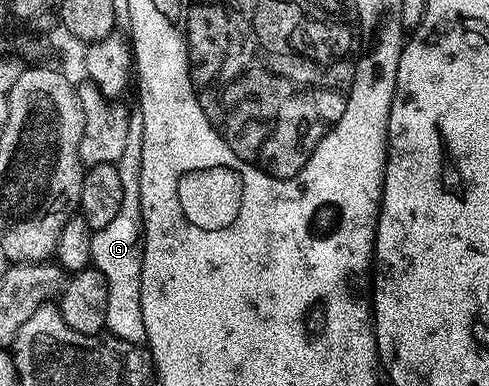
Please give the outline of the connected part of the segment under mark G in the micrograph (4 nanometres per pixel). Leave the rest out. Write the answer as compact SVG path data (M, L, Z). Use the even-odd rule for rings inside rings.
M139 112L128 113L126 147L122 150L122 159L116 162L118 175L122 179L122 207L118 215L106 227L92 234L92 265L102 275L106 275L108 298L106 299L106 329L111 336L128 341L131 345L143 346L148 340L146 323L142 323L142 259L144 258L144 208L140 202L140 176L142 175L142 119Z

